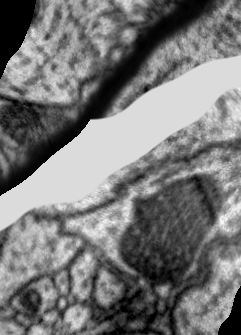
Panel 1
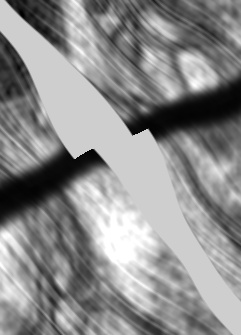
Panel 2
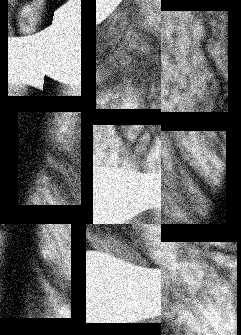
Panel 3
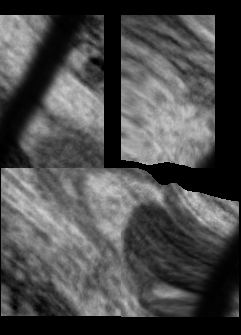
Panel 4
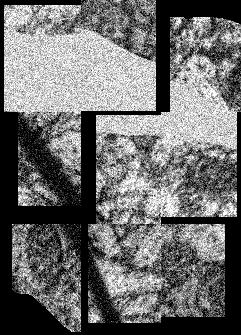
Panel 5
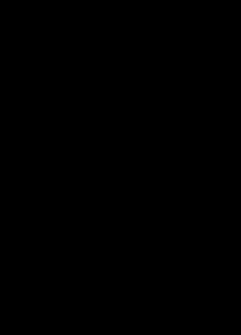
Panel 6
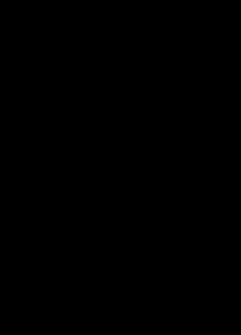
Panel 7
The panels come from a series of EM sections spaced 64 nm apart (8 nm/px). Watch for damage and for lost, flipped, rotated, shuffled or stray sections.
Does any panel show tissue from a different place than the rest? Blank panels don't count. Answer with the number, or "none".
5

